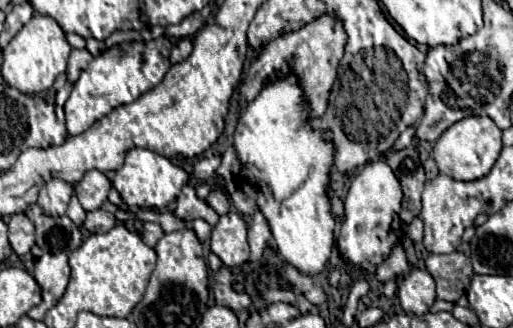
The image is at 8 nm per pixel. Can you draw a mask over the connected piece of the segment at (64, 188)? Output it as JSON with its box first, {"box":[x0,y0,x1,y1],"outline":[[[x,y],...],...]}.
{"box":[37,178,73,216],"outline":[[[51,178],[39,192],[37,204],[45,210],[49,216],[63,216],[69,204],[69,198],[73,194],[73,186],[61,178]]]}

